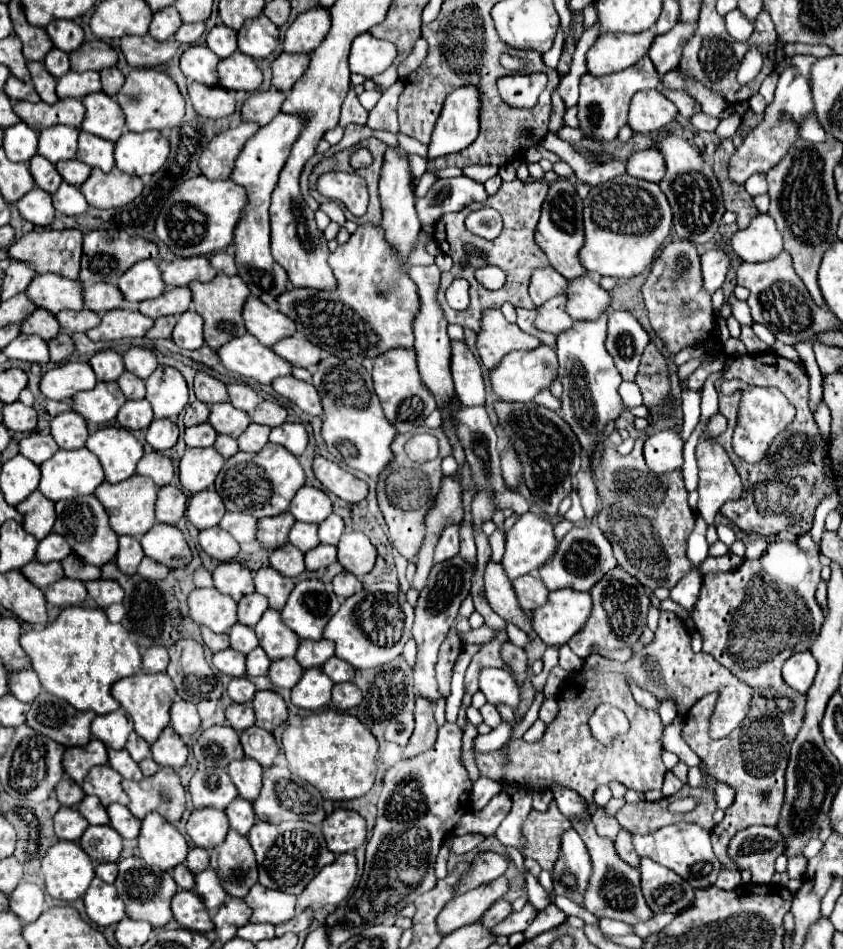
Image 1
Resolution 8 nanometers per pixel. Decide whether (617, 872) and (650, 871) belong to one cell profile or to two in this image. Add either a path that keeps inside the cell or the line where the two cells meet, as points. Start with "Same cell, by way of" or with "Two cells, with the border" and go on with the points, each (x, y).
Two cells, with the border (639, 870), (640, 884), (643, 892), (643, 897), (645, 898), (647, 905), (651, 908), (651, 911), (654, 914)

